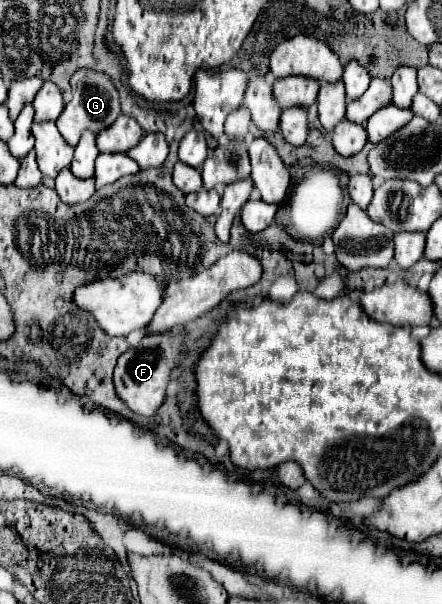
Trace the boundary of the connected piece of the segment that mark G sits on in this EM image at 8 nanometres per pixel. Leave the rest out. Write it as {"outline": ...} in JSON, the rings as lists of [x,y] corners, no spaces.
{"outline":[[[90,68],[76,70],[70,84],[72,84],[72,100],[64,106],[64,112],[56,120],[56,126],[64,136],[64,140],[76,146],[84,130],[92,130],[94,134],[98,134],[102,128],[110,126],[120,116],[120,94],[118,88],[112,84],[110,76]]]}

